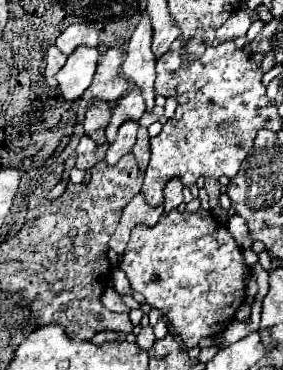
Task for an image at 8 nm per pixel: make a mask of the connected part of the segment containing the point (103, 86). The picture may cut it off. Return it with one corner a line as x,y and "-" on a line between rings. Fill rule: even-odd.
108,48
96,66
94,80
86,90
84,98
98,98
106,102
114,102
130,90
128,80
120,76
120,64
124,62
124,54
118,48

